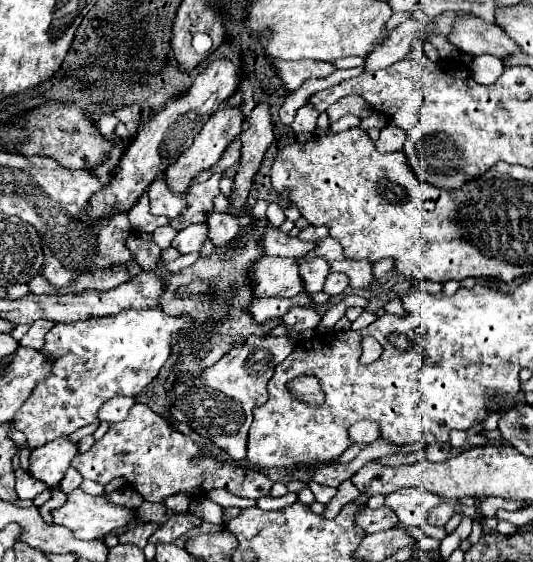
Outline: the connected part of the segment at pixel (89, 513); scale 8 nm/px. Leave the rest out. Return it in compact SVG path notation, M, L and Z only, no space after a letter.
M75 488L71 494L67 494L67 502L61 508L53 510L53 520L61 526L67 526L73 532L73 536L79 540L99 540L111 534L113 530L135 524L137 508L117 506L117 504L111 504L105 496L91 496L91 494L85 494L81 488Z

